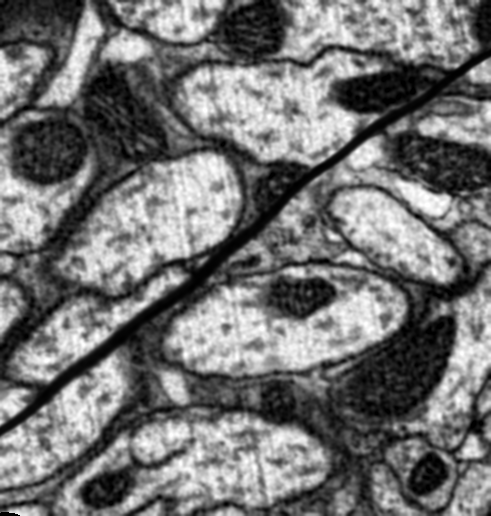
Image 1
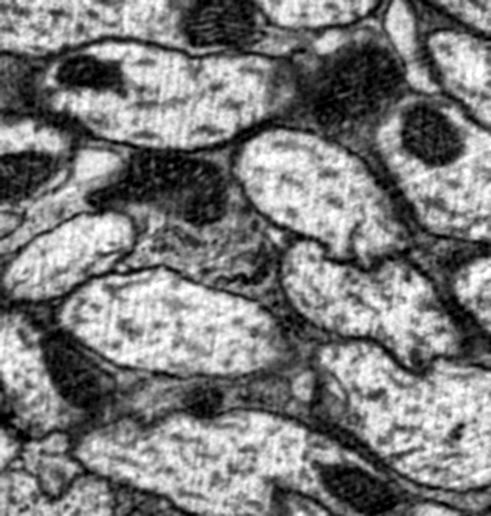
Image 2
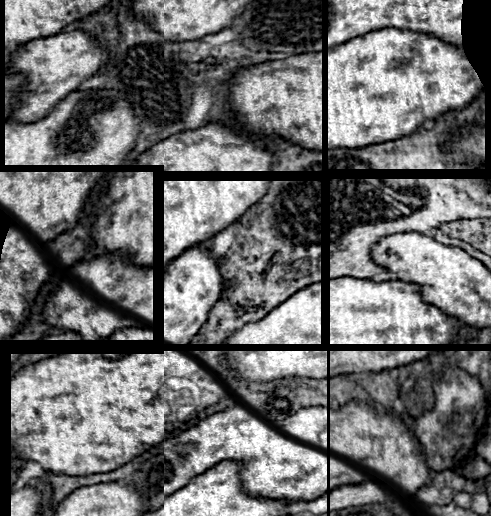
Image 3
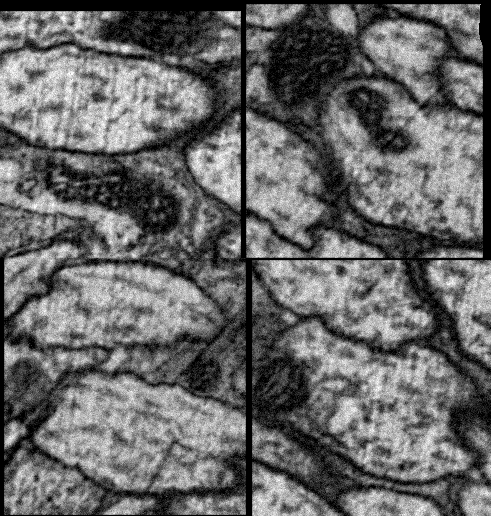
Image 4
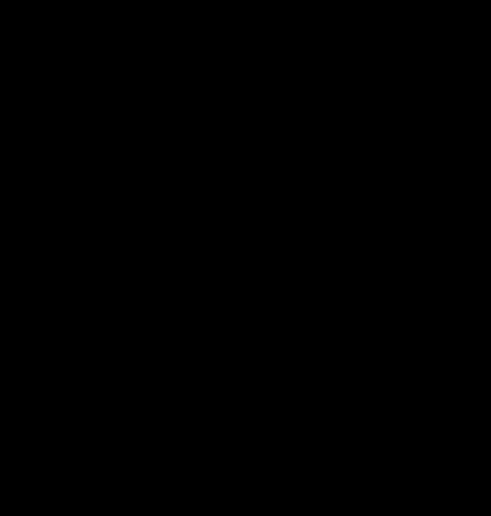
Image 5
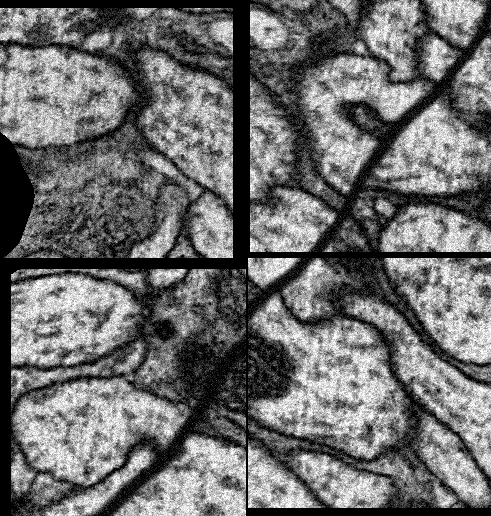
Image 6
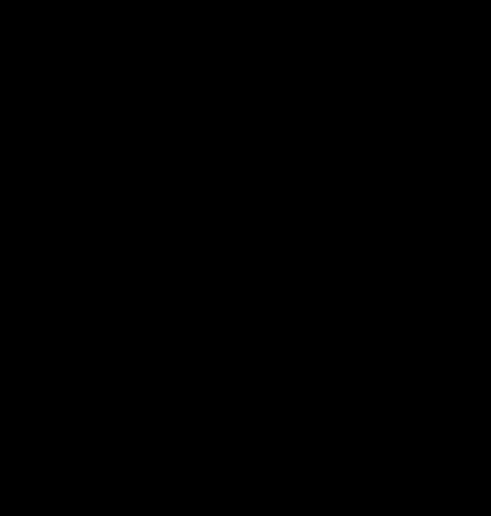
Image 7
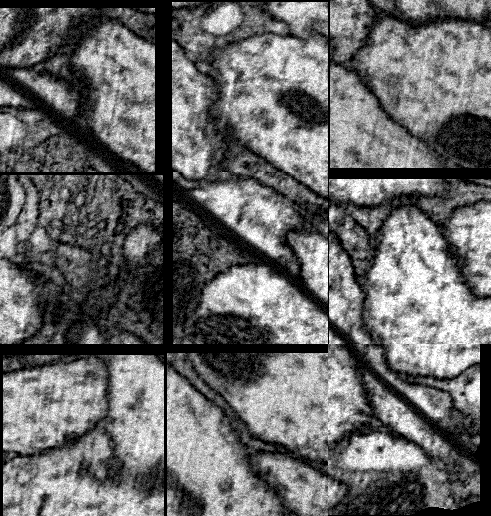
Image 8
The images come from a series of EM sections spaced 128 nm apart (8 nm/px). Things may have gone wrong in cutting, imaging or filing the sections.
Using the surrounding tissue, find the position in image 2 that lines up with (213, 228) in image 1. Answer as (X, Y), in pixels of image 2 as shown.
(288, 212)

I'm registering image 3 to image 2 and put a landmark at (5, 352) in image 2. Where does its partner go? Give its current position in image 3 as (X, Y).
(477, 368)

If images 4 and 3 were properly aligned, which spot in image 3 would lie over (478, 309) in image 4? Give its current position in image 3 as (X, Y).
(17, 287)

